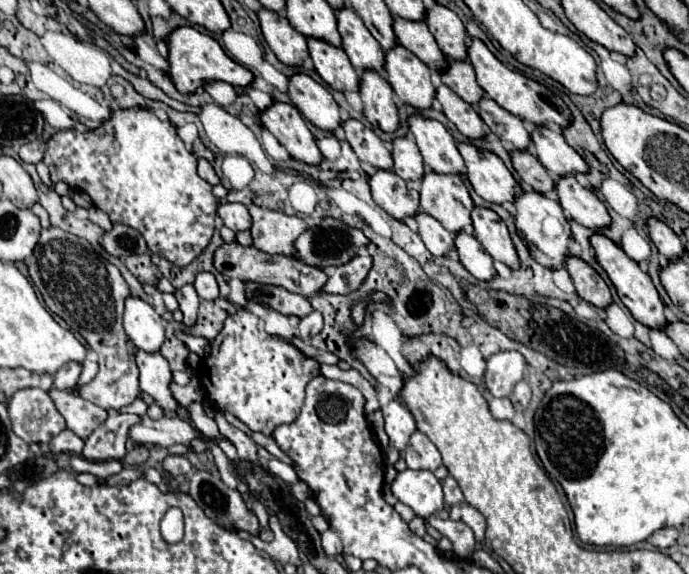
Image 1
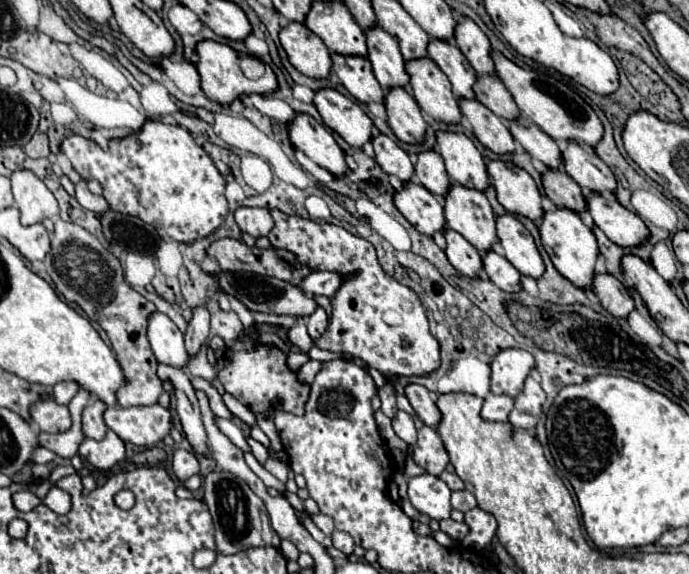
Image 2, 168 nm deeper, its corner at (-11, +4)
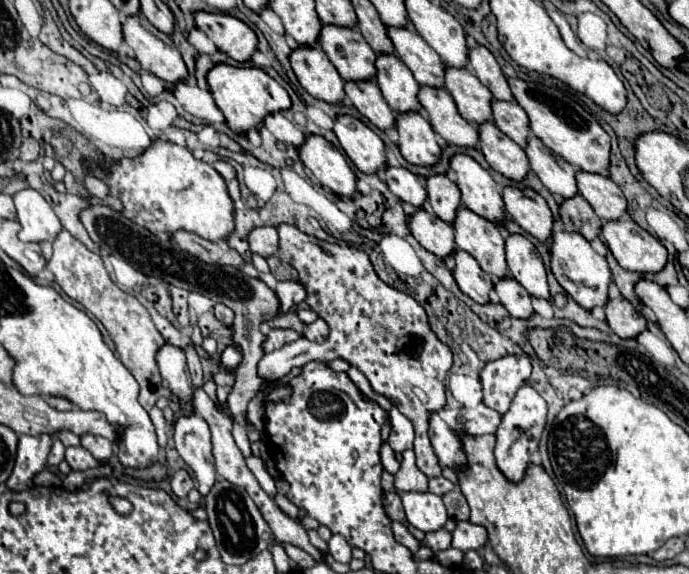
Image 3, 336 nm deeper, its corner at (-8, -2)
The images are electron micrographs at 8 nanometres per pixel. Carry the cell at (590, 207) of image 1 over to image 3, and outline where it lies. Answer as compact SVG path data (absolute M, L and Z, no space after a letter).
M628 216L616 222L606 222L602 226L602 236L624 270L658 274L668 262L668 252L662 242Z

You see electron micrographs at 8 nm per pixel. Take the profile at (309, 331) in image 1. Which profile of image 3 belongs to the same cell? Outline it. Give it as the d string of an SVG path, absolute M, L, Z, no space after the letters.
M318 318L318 320L312 322L312 324L306 324L306 328L304 328L304 336L306 336L308 340L314 340L314 342L326 340L328 334L330 334L330 328L328 328L328 324L326 324L322 318Z

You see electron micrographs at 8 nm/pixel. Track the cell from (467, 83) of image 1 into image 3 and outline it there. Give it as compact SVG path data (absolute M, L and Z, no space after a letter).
M494 100L492 110L494 110L494 124L506 136L510 136L516 144L520 144L524 148L528 142L528 136L530 136L530 126L528 126L530 120L528 120L524 108L518 102Z

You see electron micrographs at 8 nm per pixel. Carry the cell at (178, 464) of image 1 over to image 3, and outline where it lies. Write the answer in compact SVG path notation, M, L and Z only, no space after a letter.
M178 470L178 472L172 476L170 486L172 486L172 492L174 492L178 498L186 498L188 492L194 488L194 480L188 476L188 472Z

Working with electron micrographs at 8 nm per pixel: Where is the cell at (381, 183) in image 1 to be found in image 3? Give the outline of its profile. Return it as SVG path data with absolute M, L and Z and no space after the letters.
M416 210L414 216L410 216L410 230L412 236L432 254L438 258L446 258L456 252L454 244L454 228L450 224L444 224L438 216L426 210Z

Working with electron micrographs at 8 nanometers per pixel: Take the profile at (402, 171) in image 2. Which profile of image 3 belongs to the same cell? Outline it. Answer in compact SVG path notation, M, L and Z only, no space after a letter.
M386 168L386 184L388 188L402 200L412 204L414 208L422 208L426 200L426 188L422 186L420 178L408 172L406 168Z

